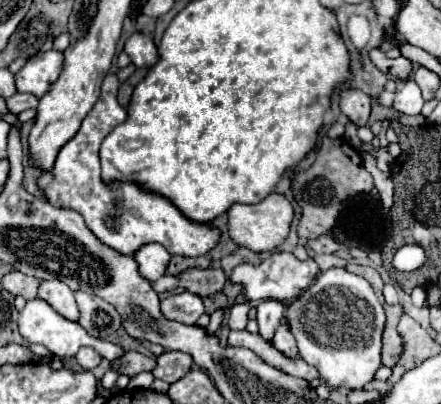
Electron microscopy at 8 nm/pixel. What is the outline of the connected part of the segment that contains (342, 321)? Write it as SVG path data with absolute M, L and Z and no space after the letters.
M344 268L324 270L308 290L296 298L286 312L288 328L294 334L300 356L320 372L332 388L362 388L380 368L380 348L384 330L384 308L372 286Z

